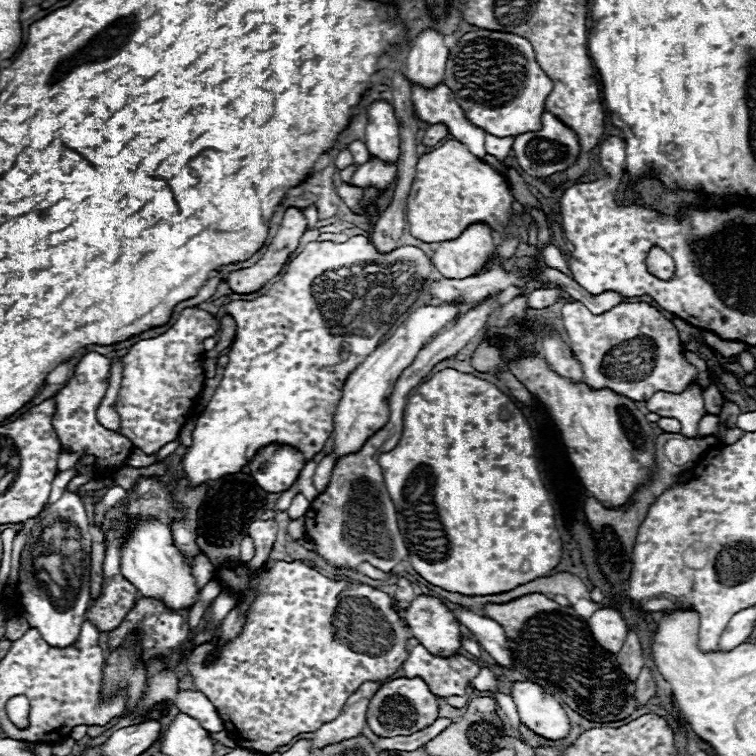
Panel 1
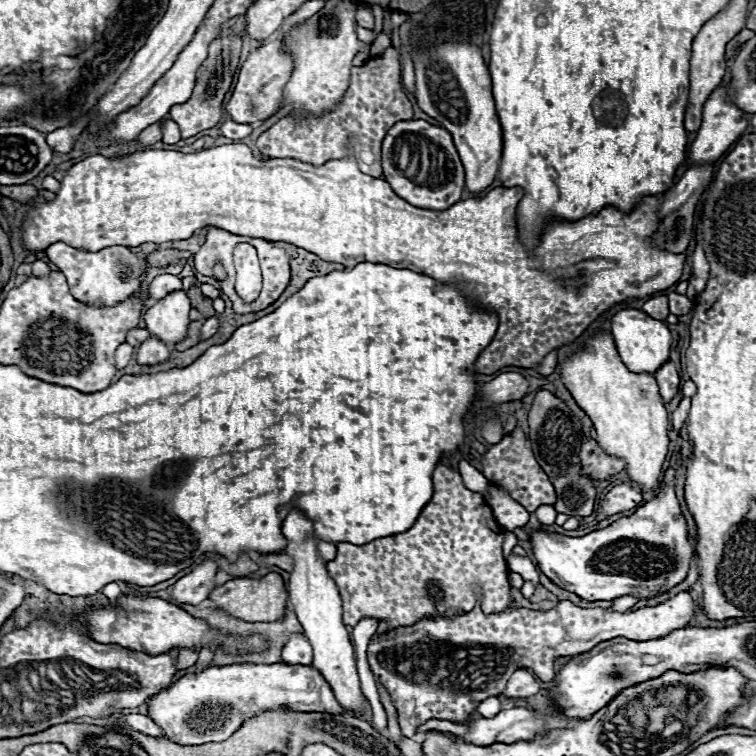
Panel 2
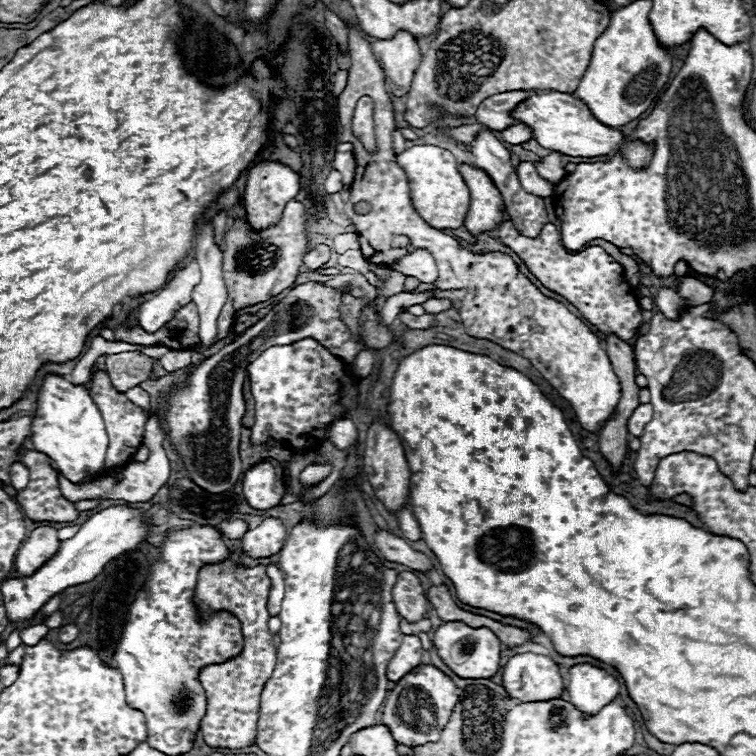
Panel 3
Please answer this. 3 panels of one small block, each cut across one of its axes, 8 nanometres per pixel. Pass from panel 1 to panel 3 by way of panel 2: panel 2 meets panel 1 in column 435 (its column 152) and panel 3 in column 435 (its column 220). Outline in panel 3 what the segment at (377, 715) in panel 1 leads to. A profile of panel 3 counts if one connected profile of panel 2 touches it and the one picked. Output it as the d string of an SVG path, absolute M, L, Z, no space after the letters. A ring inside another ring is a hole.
M420 664L412 672L408 672L402 680L398 680L396 688L388 692L388 698L384 702L382 722L390 728L398 744L414 746L414 744L426 744L430 740L438 740L458 700L456 690L458 690L456 684L442 670L438 670L432 664Z

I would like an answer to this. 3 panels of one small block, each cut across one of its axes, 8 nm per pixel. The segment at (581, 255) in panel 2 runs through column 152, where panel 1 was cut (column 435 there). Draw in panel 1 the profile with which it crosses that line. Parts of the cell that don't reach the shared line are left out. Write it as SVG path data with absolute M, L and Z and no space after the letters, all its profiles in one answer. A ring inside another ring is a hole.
M446 140L442 146L420 156L418 160L414 184L406 202L406 222L412 236L428 244L454 240L474 222L490 224L496 232L508 234L512 200L514 196L504 176L470 154L466 144Z

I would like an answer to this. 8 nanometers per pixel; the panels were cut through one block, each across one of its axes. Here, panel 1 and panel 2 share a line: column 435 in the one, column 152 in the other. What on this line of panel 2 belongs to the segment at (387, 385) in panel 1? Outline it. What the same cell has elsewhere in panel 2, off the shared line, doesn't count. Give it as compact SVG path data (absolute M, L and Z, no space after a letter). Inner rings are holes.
M172 292L146 310L146 330L158 340L164 340L164 344L174 346L188 336L188 314L190 300L186 292Z

